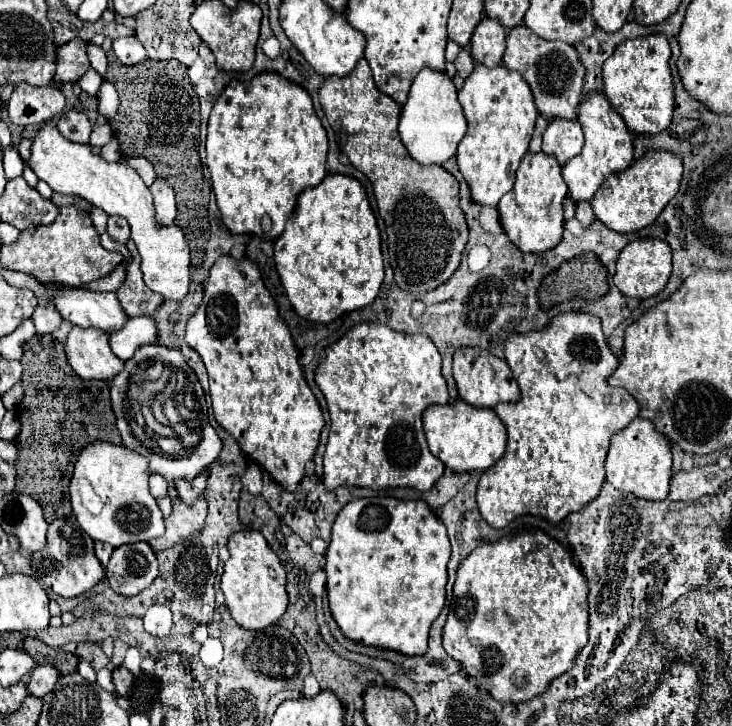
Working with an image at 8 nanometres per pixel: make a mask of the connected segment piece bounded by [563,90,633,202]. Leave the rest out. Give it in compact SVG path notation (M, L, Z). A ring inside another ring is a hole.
M597 90L583 96L583 100L577 108L577 120L585 134L585 146L583 146L581 154L571 158L571 162L567 162L567 166L563 166L563 178L569 186L569 194L577 202L581 202L581 200L593 198L593 194L597 192L597 188L601 186L601 182L607 174L625 170L633 162L633 136L627 130L621 114L613 110L607 96Z

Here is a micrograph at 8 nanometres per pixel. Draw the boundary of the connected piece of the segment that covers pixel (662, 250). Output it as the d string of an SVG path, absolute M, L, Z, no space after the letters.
M639 238L639 240L633 240L629 242L619 258L617 258L617 272L615 272L615 286L631 296L631 298L649 298L657 292L661 292L667 284L671 276L671 248L659 240L659 238Z

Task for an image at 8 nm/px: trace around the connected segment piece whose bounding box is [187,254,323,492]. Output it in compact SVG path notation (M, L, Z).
M229 254L217 258L209 270L203 302L189 318L187 344L201 356L209 378L215 382L209 384L209 388L217 422L235 436L241 450L261 464L277 484L293 492L305 474L305 464L317 450L323 412L303 378L299 350L295 348L289 326L281 318L273 296L263 284L259 266L253 260L235 260Z

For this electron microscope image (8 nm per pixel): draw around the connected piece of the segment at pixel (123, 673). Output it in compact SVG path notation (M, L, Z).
M119 666L119 668L115 668L115 670L113 670L113 684L115 684L117 694L125 698L125 696L129 694L129 690L131 690L131 684L133 684L133 674L131 674L127 668Z

